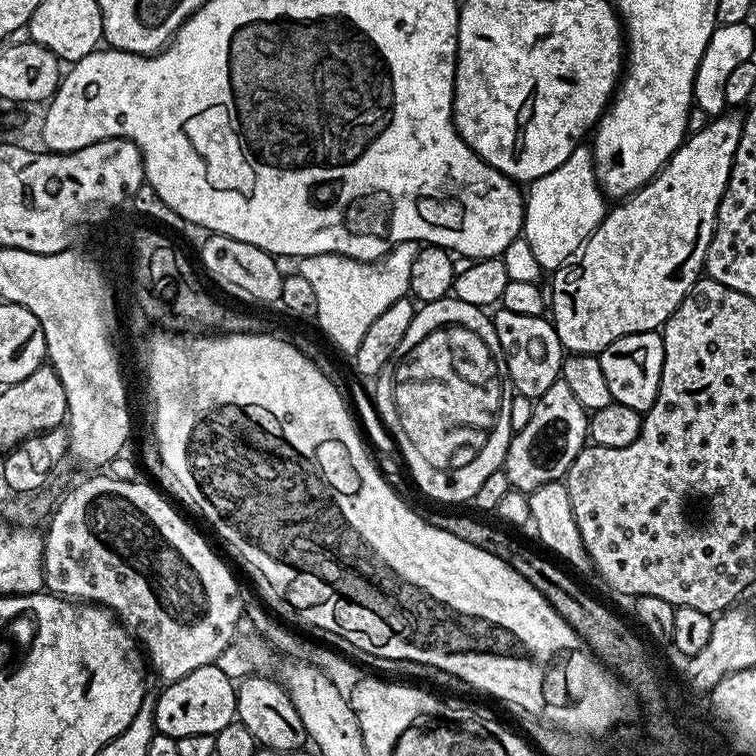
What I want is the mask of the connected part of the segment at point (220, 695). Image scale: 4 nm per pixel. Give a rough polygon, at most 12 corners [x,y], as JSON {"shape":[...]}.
{"shape":[[215,664],[171,681],[154,728],[215,736],[237,719],[237,685]]}

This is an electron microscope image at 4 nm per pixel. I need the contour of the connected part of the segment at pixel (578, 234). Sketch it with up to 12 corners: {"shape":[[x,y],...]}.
{"shape":[[575,148],[526,196],[523,239],[565,267],[606,211],[591,151]]}

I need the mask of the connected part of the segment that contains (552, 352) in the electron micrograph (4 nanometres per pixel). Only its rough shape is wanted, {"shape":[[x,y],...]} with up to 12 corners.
{"shape":[[500,306],[492,325],[521,396],[546,394],[566,359],[551,319]]}

